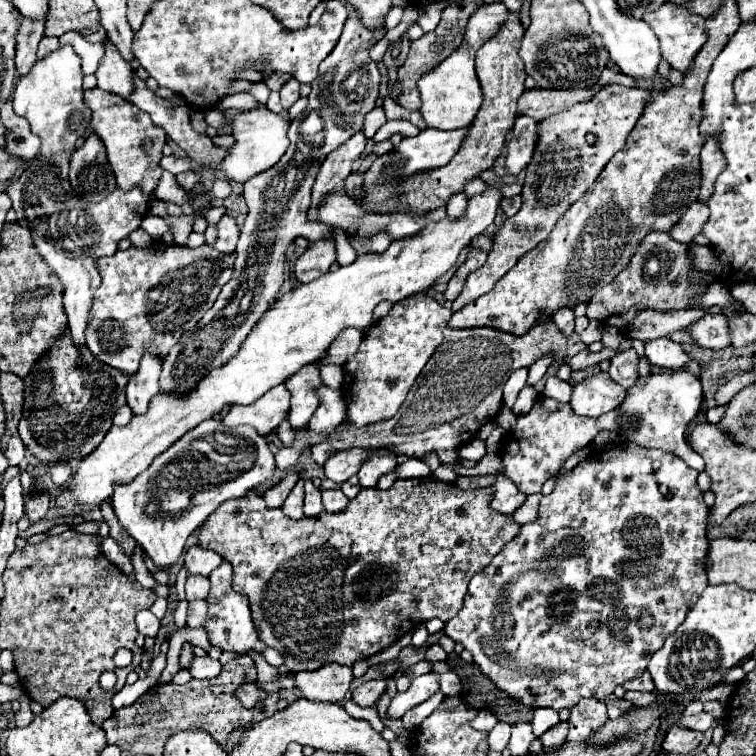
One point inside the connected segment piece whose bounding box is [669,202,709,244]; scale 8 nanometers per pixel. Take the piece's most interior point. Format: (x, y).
(695, 216)

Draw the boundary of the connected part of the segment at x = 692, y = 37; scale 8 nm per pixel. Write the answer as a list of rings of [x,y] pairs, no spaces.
[[[663,2],[655,12],[649,12],[643,16],[643,20],[651,26],[651,30],[657,34],[661,42],[661,56],[671,64],[671,68],[677,68],[679,72],[685,72],[691,66],[691,60],[695,52],[705,44],[705,18],[691,14],[687,8],[677,6],[673,2]]]

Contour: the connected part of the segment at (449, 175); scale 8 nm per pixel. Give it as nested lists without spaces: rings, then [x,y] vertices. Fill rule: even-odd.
[[[509,12],[507,20],[499,28],[499,32],[479,48],[475,68],[477,68],[477,78],[479,78],[479,84],[483,90],[483,104],[481,104],[475,120],[467,126],[467,136],[463,138],[463,144],[461,144],[459,152],[453,156],[453,160],[447,166],[437,168],[435,172],[427,172],[427,176],[415,176],[415,180],[409,180],[409,184],[403,184],[403,194],[407,196],[407,200],[403,200],[403,206],[405,206],[403,212],[435,210],[437,206],[447,202],[447,196],[461,192],[467,180],[477,178],[479,172],[491,168],[495,158],[501,154],[505,134],[513,128],[513,122],[515,122],[517,98],[525,90],[523,82],[525,82],[527,74],[523,70],[523,62],[517,56],[523,32],[525,30],[519,22],[519,16]]]

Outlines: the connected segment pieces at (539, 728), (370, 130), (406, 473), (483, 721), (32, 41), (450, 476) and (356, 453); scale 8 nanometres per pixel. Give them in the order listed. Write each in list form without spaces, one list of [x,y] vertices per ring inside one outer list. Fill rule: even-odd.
[[[535,708],[535,714],[533,714],[531,724],[533,724],[533,732],[535,732],[537,738],[543,732],[547,732],[557,722],[559,722],[559,714],[555,710],[551,710],[551,708]]]
[[[375,106],[367,116],[365,116],[365,136],[367,138],[373,138],[375,136],[375,132],[383,126],[387,122],[387,118],[385,118],[385,112],[383,112],[383,108],[381,106]]]
[[[409,458],[407,462],[397,466],[397,478],[425,478],[429,476],[429,468],[425,462],[421,462],[419,458]]]
[[[481,710],[481,712],[475,716],[475,720],[471,720],[471,726],[473,726],[475,730],[485,730],[485,732],[489,732],[497,722],[499,722],[499,720],[497,720],[497,716],[495,716],[493,712]]]
[[[45,18],[43,20],[21,20],[19,26],[19,36],[17,36],[17,76],[27,76],[29,68],[37,62],[37,44],[43,38],[43,28],[45,28]]]
[[[459,462],[439,464],[439,468],[433,472],[433,478],[443,480],[443,482],[455,482],[455,478],[457,478],[457,466],[459,466]]]
[[[351,448],[351,450],[335,452],[335,456],[331,456],[323,466],[325,478],[333,480],[335,484],[347,482],[351,476],[355,476],[359,472],[359,466],[369,456],[369,452],[371,450],[363,450],[363,448]]]

